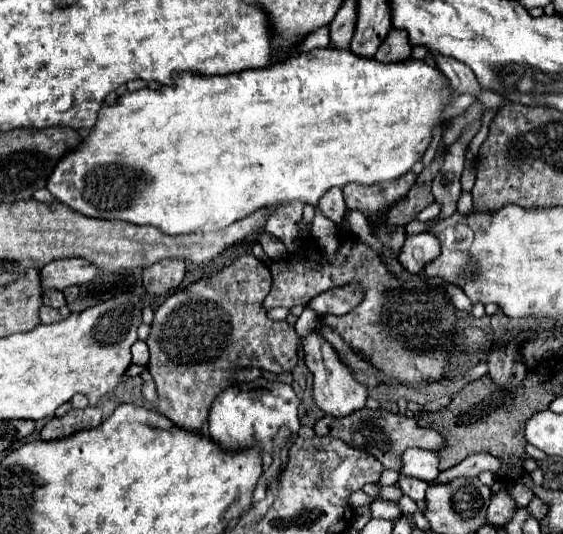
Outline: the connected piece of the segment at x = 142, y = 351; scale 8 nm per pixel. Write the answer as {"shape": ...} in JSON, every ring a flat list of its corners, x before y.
{"shape":[[136,341,132,347,132,363,148,365,148,347,144,341]]}

